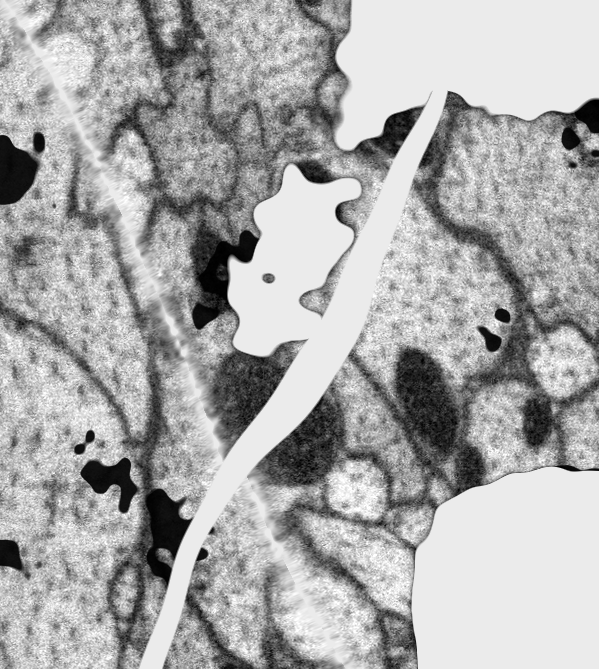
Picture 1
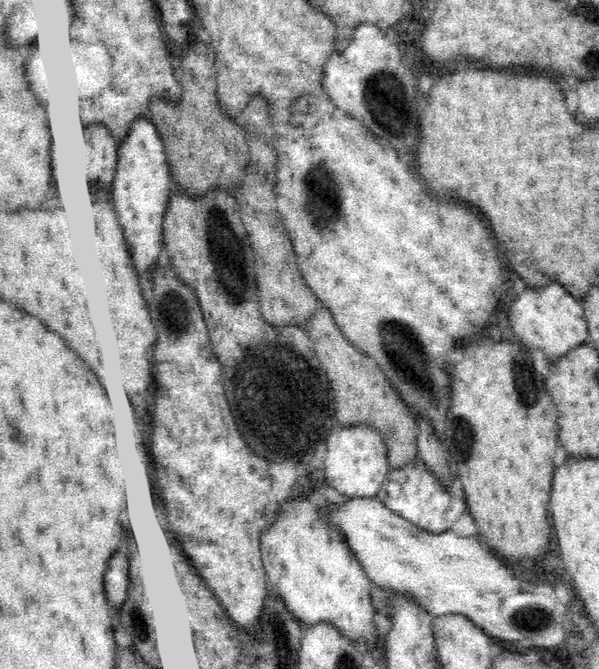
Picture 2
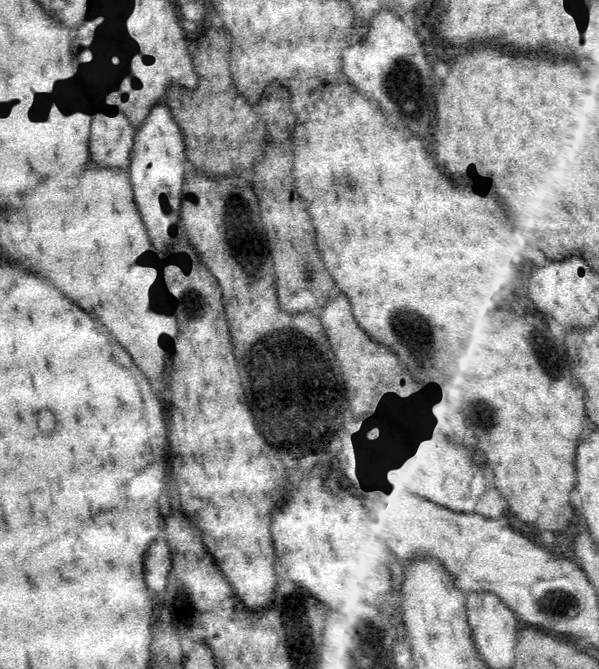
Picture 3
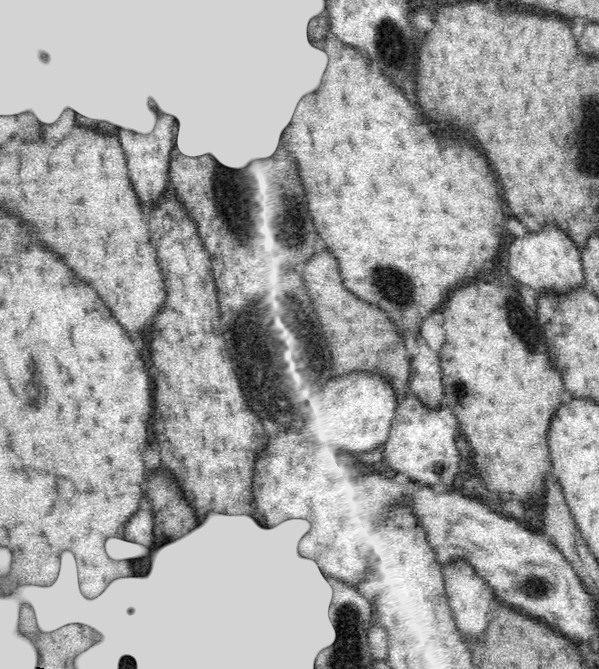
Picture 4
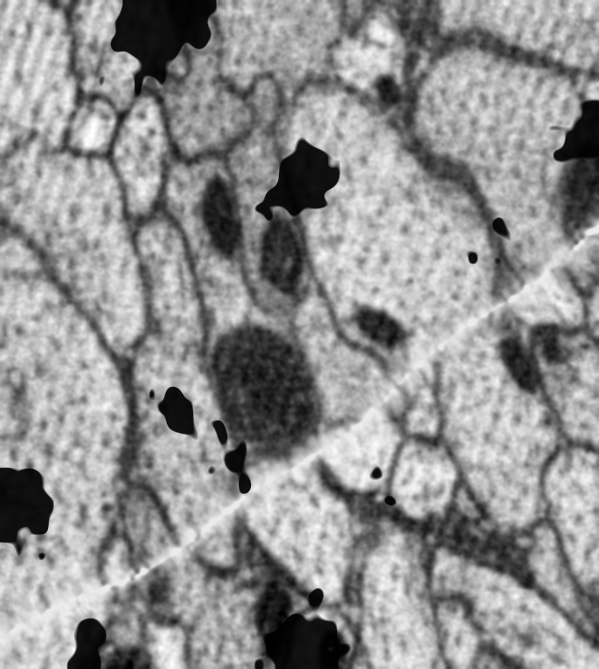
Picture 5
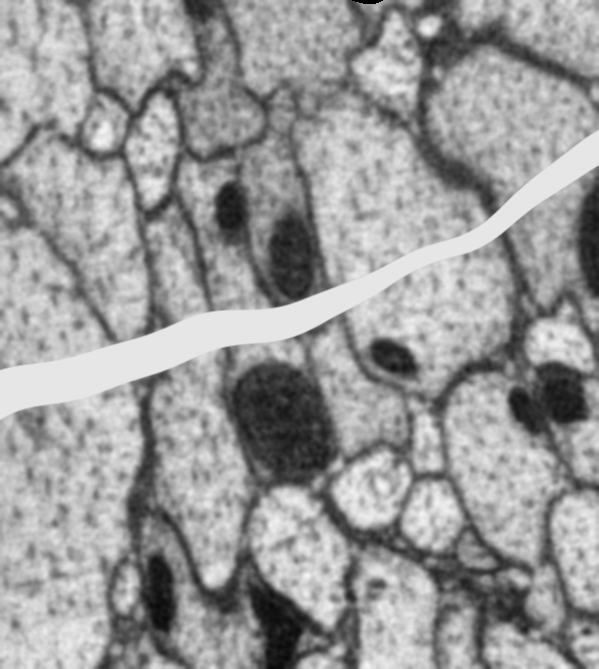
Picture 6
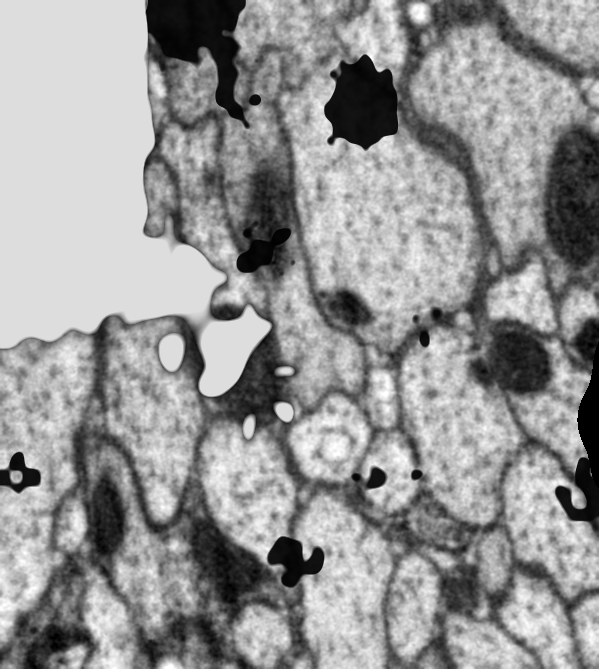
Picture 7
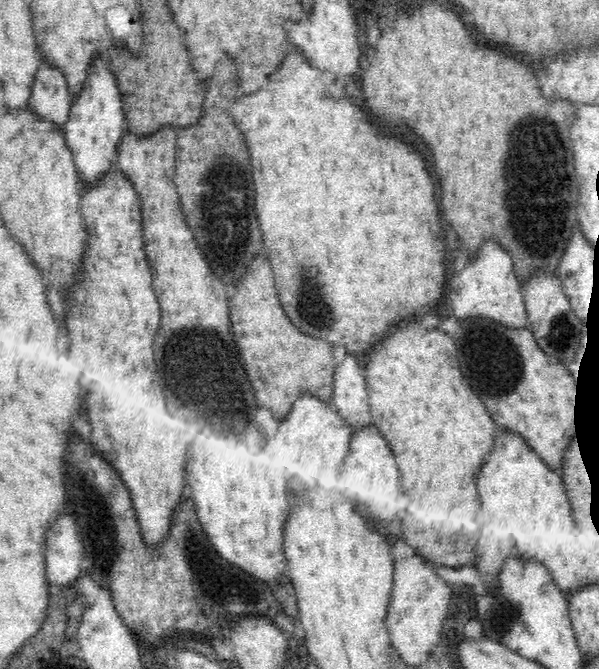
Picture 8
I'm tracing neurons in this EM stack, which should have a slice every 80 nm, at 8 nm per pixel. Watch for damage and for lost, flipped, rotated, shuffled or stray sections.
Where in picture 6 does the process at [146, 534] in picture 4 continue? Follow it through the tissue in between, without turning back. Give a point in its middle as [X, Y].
[127, 590]

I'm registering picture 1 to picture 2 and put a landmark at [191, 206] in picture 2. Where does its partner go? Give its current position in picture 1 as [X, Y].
[176, 199]

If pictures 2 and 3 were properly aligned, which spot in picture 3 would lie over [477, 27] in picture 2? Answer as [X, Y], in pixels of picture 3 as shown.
[496, 25]

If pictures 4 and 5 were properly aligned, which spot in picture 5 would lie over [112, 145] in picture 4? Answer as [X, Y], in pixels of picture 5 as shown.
[105, 178]

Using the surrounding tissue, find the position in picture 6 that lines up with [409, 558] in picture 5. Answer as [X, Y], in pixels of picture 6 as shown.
[410, 601]

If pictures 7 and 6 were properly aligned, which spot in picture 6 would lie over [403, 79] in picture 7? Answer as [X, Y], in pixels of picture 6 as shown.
[418, 93]

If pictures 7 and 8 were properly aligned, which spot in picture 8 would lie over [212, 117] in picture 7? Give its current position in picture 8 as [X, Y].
[169, 141]

